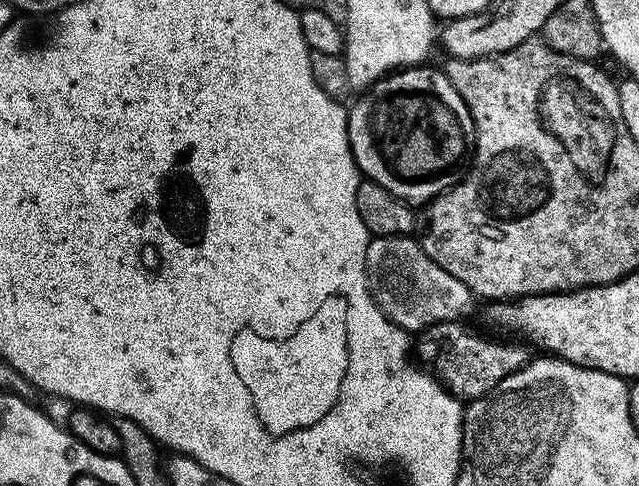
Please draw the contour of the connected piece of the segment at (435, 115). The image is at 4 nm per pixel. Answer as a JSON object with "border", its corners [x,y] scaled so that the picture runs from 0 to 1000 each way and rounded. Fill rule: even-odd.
{"border":[[[651,134],[646,138],[632,138],[612,152],[599,156],[588,171],[582,171],[579,179],[567,189],[568,195],[557,208],[543,228],[543,280],[546,282],[546,298],[549,313],[556,325],[556,335],[562,342],[563,354],[579,374],[595,377],[604,393],[615,397],[628,412],[645,422],[667,422],[676,409],[682,409],[685,401],[701,393],[704,385],[712,383],[726,358],[728,346],[732,342],[734,329],[743,317],[743,259],[740,257],[740,241],[734,233],[734,224],[728,216],[728,208],[721,200],[721,191],[715,191],[715,183],[707,175],[706,160],[700,156],[698,144],[687,142],[679,146],[670,134]]]}

